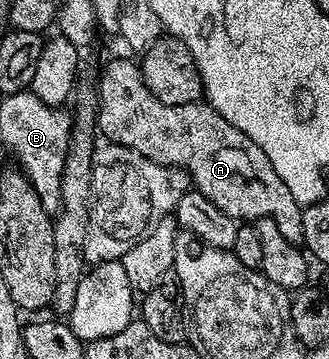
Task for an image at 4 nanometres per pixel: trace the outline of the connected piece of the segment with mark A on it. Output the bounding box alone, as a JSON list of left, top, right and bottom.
[96,57,304,246]

